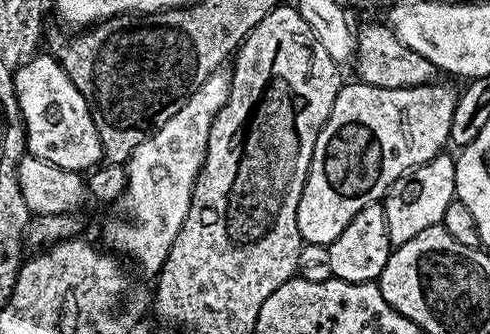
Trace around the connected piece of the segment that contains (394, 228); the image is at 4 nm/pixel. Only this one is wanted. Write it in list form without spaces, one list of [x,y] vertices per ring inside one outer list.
[[[447,153],[435,155],[428,163],[423,163],[413,170],[407,171],[397,181],[393,181],[382,200],[385,213],[385,225],[389,233],[389,241],[395,247],[405,245],[417,233],[430,227],[438,227],[445,217],[445,209],[449,209],[449,201],[455,198],[455,159]]]

